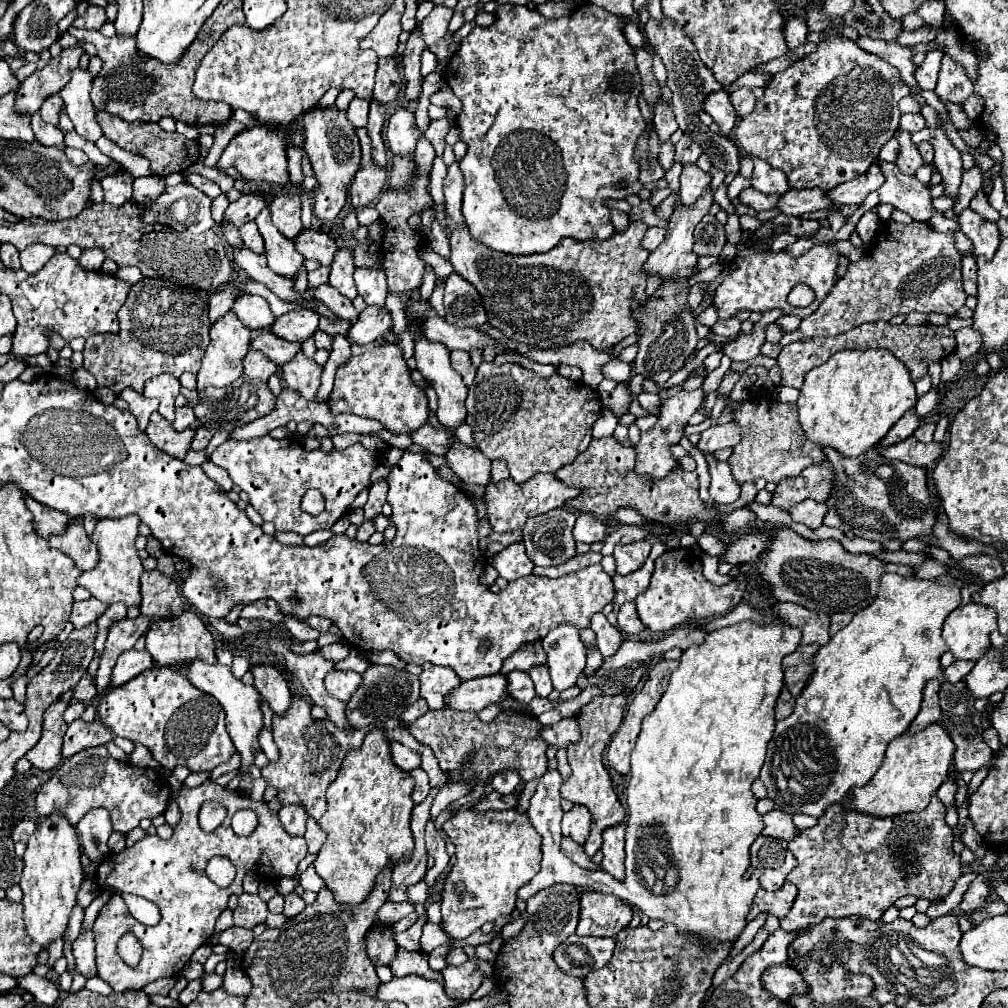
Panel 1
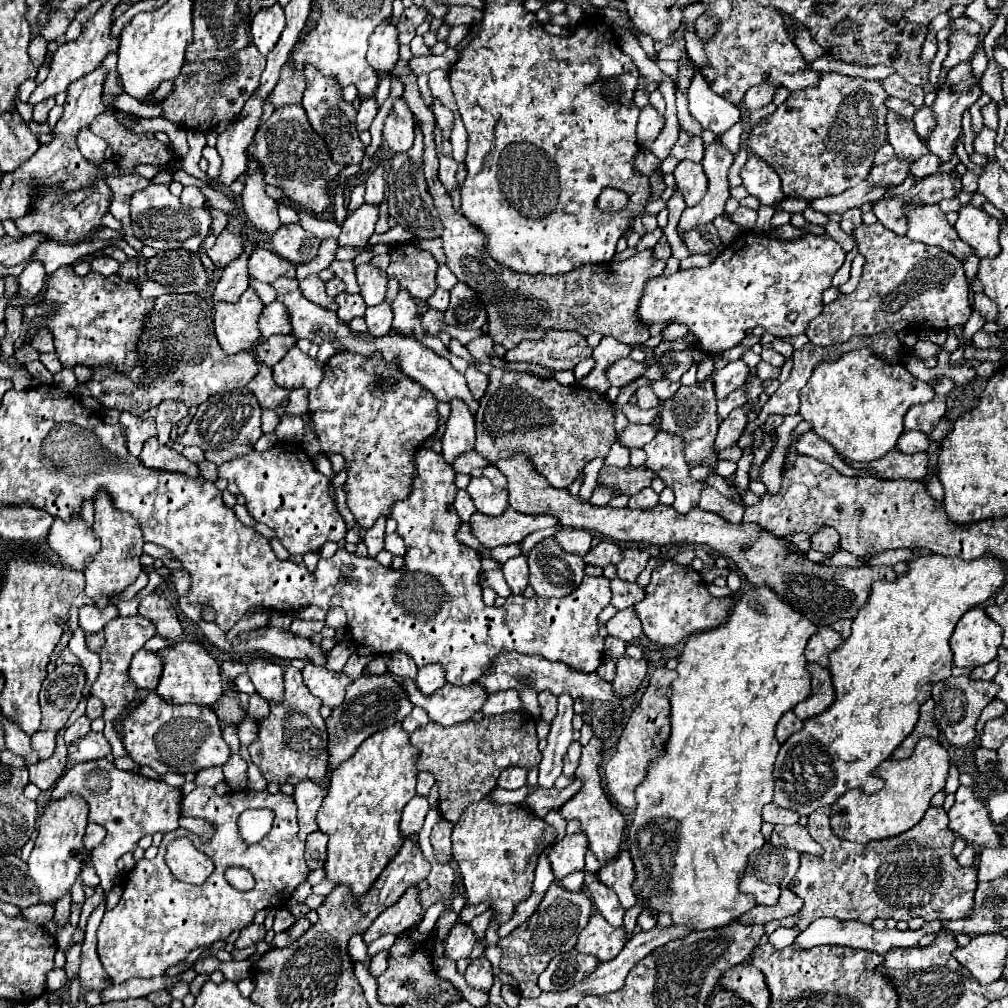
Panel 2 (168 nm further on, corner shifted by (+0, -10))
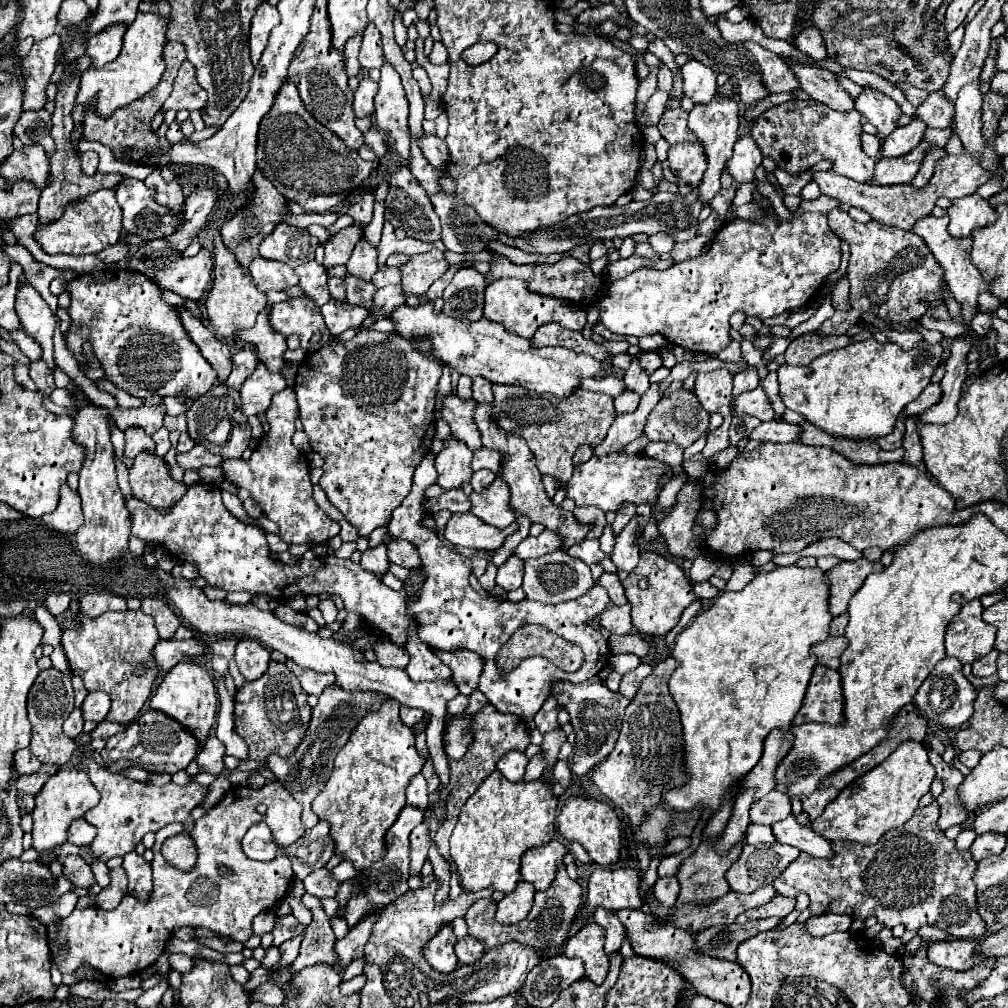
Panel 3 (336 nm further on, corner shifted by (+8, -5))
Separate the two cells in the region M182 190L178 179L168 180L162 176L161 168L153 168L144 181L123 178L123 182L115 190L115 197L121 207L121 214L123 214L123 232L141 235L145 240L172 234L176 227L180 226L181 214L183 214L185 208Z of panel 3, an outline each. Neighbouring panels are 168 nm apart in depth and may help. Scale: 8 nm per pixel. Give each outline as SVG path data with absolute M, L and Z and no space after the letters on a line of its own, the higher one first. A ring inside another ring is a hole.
M153 168L143 183L145 183L145 187L154 190L155 203L167 206L173 213L183 214L185 199L182 192L183 188L178 179L165 179L162 176L161 168Z
M123 178L115 190L115 197L123 214L124 233L141 235L145 240L156 239L172 234L180 226L181 214L155 203L154 193L143 181Z

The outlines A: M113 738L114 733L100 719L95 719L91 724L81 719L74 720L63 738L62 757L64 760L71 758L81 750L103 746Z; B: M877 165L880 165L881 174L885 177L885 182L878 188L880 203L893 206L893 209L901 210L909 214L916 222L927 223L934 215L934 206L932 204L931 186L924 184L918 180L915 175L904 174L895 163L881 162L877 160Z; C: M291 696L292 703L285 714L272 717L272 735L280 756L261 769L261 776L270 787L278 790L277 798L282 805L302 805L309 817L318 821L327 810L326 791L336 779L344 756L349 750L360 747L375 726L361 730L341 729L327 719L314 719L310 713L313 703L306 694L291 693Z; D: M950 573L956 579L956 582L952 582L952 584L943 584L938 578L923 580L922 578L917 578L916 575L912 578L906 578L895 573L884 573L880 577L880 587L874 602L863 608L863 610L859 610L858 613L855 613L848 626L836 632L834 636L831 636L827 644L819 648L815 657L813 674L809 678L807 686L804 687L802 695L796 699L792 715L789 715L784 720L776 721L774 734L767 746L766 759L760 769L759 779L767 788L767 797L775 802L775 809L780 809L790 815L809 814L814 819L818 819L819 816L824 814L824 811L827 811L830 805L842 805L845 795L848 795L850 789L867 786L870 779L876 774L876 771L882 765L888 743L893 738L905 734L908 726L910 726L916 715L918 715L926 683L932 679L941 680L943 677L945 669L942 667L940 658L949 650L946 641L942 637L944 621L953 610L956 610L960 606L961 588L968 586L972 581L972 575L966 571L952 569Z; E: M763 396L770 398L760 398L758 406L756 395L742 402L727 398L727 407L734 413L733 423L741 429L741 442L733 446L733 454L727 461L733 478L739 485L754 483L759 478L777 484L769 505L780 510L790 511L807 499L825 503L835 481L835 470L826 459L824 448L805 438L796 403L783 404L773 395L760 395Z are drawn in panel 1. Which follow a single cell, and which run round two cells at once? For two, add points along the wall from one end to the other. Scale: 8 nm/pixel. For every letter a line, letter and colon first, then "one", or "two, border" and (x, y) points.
A: one
B: one
C: one
D: one
E: two, border (826, 459), (819, 463), (805, 466), (796, 475), (789, 476), (777, 484)

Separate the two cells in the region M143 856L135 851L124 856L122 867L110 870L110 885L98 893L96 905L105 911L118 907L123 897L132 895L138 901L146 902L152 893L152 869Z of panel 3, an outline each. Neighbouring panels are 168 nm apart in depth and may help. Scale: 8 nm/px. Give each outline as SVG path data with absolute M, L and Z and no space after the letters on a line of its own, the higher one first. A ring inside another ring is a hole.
M135 851L127 853L124 856L122 868L126 871L129 881L127 895L132 895L138 901L146 902L150 899L152 893L152 869L150 864L144 860L143 856L138 855Z
M117 867L109 871L111 882L110 885L98 893L96 905L105 911L112 911L118 907L123 897L127 894L128 879L124 868Z

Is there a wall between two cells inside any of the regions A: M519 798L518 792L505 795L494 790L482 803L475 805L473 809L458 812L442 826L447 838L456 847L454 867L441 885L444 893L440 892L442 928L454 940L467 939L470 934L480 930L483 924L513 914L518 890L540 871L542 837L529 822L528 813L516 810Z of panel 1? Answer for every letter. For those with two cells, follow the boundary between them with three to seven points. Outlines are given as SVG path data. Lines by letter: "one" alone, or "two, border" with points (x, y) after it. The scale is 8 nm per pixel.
A: two, border (472, 809), (480, 812), (489, 809), (515, 809)

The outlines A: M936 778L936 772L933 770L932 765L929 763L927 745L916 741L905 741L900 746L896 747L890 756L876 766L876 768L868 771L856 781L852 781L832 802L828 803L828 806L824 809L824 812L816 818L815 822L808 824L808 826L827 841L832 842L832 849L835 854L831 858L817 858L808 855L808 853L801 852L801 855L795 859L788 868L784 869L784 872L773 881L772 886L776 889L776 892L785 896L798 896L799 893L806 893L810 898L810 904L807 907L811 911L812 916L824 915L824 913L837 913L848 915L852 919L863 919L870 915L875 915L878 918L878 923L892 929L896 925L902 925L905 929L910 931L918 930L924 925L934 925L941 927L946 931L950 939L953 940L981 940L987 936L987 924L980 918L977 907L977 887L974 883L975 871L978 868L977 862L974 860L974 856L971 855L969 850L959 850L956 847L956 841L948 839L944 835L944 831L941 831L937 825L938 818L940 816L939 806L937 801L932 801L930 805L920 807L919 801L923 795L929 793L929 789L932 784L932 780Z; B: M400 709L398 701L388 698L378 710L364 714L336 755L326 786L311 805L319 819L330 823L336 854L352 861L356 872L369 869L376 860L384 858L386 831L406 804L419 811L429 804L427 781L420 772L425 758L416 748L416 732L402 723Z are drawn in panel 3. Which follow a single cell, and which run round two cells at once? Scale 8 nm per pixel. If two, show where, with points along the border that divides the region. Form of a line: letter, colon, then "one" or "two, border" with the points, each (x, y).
A: two, border (919, 806), (901, 826), (886, 831), (872, 844), (853, 840), (832, 842)
B: two, border (420, 773), (416, 774), (405, 788), (407, 803)

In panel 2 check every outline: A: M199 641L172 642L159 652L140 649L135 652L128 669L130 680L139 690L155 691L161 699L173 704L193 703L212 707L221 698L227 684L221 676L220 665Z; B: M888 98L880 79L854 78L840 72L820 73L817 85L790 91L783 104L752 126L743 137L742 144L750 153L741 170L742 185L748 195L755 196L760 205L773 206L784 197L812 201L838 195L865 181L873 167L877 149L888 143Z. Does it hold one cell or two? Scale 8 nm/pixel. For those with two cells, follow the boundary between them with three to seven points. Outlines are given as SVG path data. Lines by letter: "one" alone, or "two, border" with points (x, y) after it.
A: two, border (155, 652), (161, 659), (162, 665), (155, 690)
B: two, border (750, 154), (759, 157), (772, 169), (779, 178), (785, 196)

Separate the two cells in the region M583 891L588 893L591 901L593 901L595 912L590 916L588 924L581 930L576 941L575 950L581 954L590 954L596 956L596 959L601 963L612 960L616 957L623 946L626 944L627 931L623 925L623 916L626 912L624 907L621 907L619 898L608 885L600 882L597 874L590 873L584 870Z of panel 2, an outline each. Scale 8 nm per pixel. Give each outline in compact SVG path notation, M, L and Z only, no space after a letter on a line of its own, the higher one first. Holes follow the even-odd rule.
M584 870L583 891L588 893L593 901L594 910L604 916L605 920L612 926L623 925L623 916L626 912L621 907L619 898L608 885L600 882L597 874Z
M595 911L578 935L575 950L581 954L596 956L600 963L612 960L612 957L616 957L620 949L625 946L626 933L624 925L612 926L604 916Z

